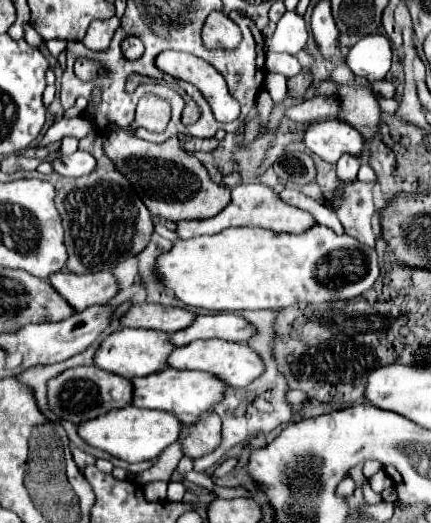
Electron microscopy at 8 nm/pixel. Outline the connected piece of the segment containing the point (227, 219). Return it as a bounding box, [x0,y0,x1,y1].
[175,184,315,240]

